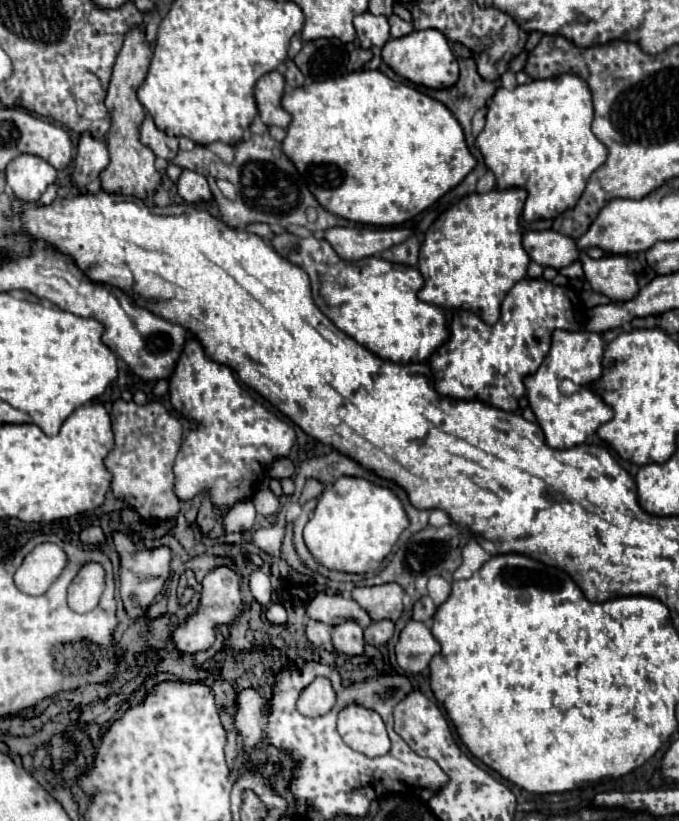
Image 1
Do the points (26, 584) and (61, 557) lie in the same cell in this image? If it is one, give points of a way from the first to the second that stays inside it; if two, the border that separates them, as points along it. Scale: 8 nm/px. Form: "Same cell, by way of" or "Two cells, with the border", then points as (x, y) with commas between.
Same cell, by way of (41, 571)

